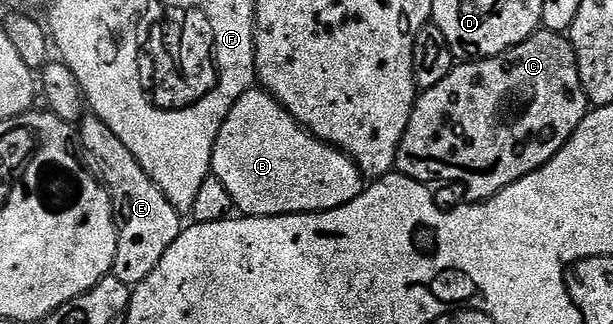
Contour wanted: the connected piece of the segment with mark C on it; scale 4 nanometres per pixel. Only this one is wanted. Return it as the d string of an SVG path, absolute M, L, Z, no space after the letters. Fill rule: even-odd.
M538 31L505 53L454 64L443 83L424 90L413 104L395 169L422 183L458 181L474 202L484 201L544 167L571 139L590 109L568 36Z

